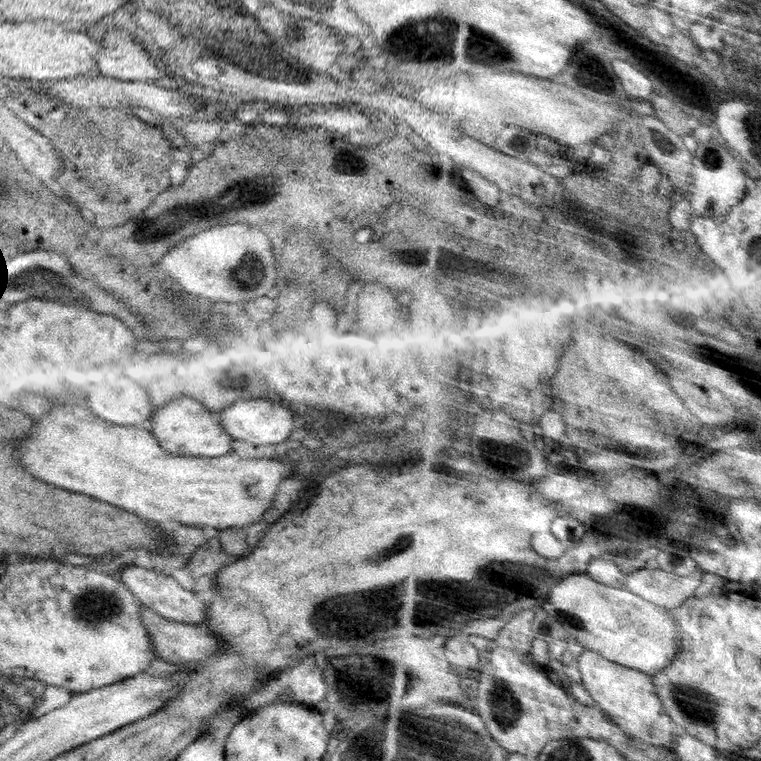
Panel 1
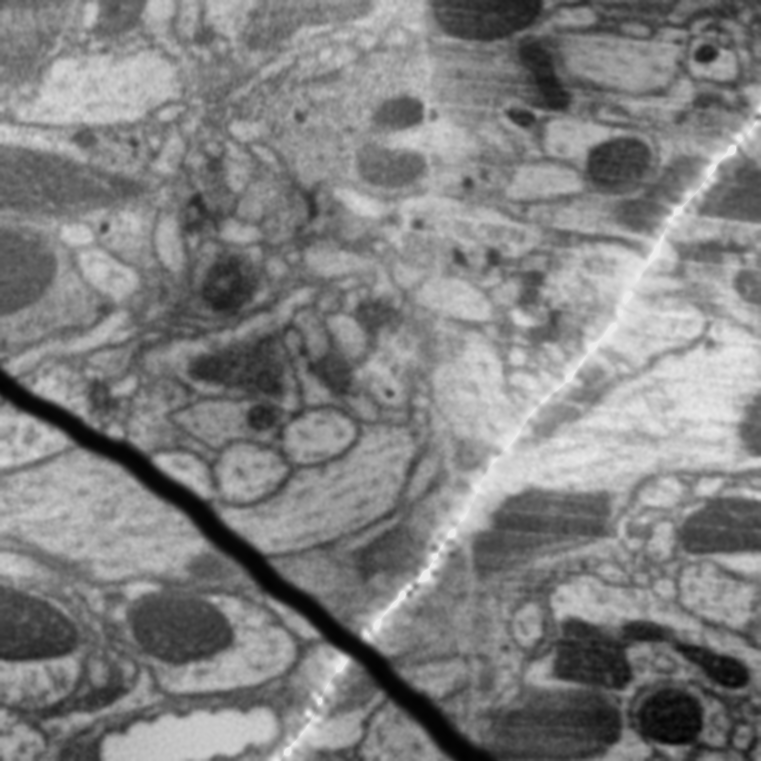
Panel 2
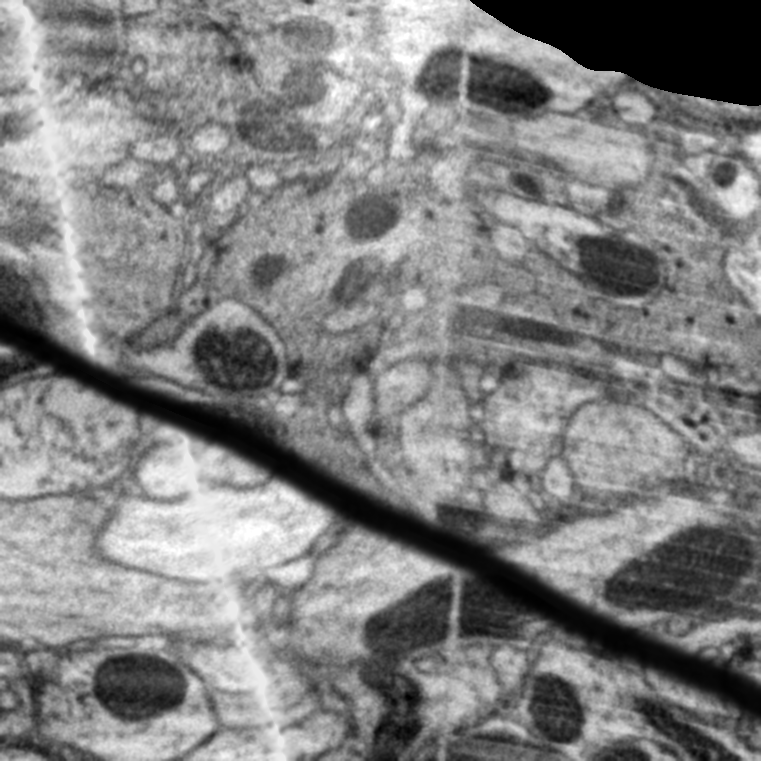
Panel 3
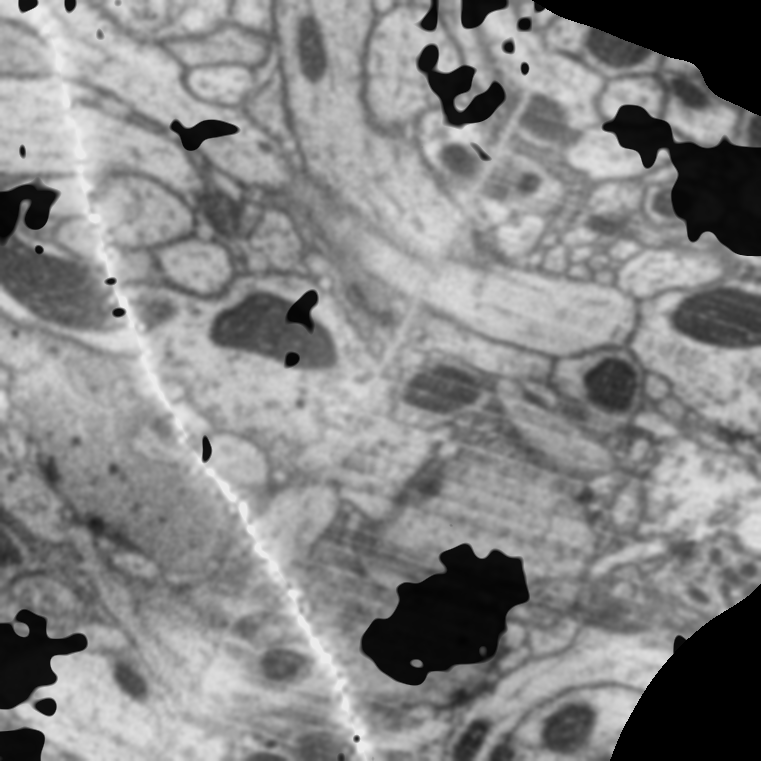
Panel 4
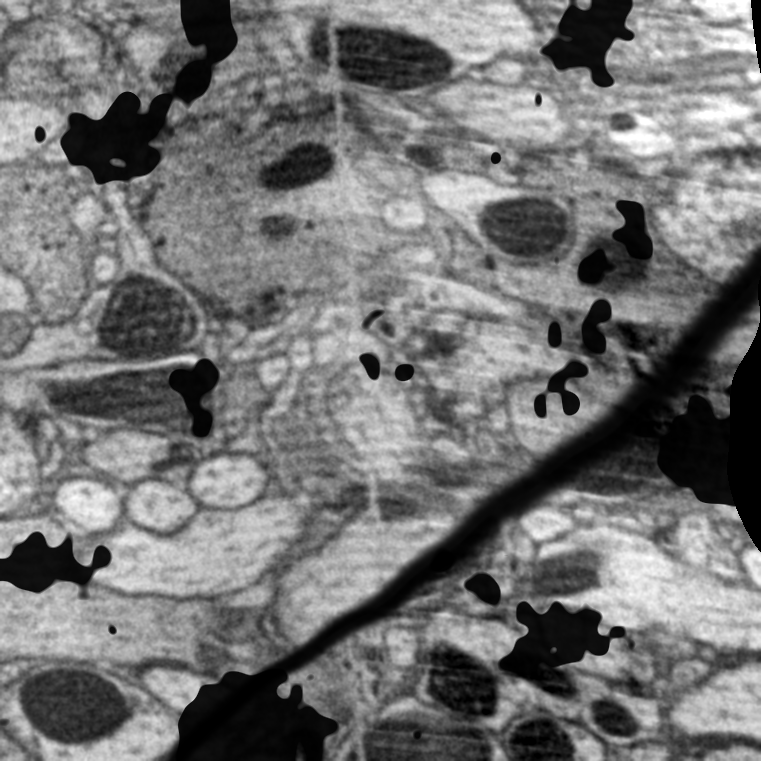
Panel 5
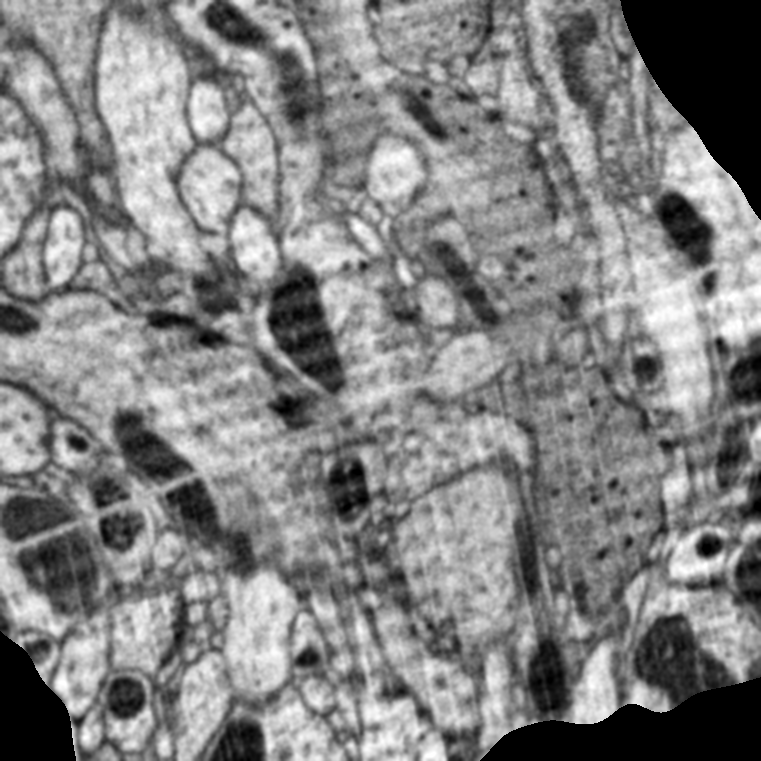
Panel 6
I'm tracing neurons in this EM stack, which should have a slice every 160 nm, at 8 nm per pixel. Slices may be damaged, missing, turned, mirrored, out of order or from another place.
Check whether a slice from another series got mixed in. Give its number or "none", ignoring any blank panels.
none

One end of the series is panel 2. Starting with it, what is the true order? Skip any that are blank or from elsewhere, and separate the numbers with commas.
2, 5, 3, 1, 6, 4

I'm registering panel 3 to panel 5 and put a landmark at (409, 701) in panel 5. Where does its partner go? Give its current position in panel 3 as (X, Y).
(501, 725)

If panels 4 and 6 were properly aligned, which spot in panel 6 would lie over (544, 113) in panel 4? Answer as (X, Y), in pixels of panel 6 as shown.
(55, 557)

